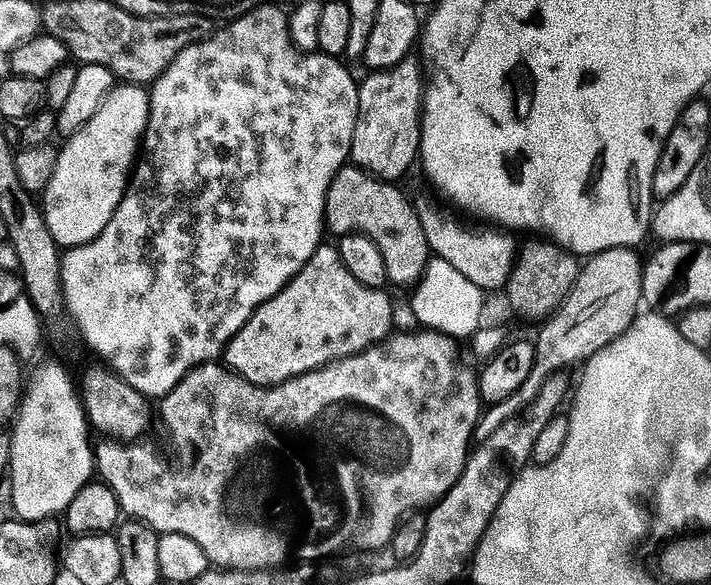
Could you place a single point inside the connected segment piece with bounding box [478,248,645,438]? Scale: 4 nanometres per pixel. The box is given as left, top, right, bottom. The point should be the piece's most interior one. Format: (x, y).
(607, 298)

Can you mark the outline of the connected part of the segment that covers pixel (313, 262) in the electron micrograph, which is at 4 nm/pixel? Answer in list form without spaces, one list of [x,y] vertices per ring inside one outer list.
[[[321,246],[314,258],[306,262],[304,269],[277,296],[270,298],[270,302],[263,304],[225,348],[223,363],[246,382],[259,388],[273,388],[285,384],[287,380],[324,368],[335,360],[357,356],[367,348],[383,344],[393,335],[392,300],[387,296],[389,293],[382,288],[362,286],[362,282],[358,282],[358,278],[346,270],[339,247],[328,247]]]

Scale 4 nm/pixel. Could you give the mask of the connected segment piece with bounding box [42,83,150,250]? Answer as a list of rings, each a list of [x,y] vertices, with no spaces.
[[[121,83],[112,89],[112,93],[102,102],[98,114],[78,130],[78,134],[67,137],[65,148],[59,149],[60,157],[54,170],[54,178],[50,178],[50,186],[42,194],[42,211],[46,218],[46,226],[61,249],[77,248],[83,244],[94,242],[110,226],[110,218],[118,210],[124,192],[128,189],[128,181],[138,163],[138,153],[142,148],[144,131],[148,129],[150,118],[149,93],[135,84]]]

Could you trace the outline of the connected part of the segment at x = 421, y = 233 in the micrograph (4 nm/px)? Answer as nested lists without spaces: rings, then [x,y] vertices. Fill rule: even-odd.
[[[345,166],[336,175],[334,182],[328,188],[324,223],[329,233],[336,232],[335,234],[351,234],[370,238],[370,242],[374,242],[374,246],[378,246],[378,250],[382,252],[382,259],[386,262],[386,274],[388,275],[389,285],[393,289],[396,287],[412,290],[416,288],[423,278],[429,261],[434,256],[431,247],[427,244],[426,233],[422,228],[417,209],[417,205],[412,205],[408,201],[407,194],[395,183],[381,180],[361,168]]]

